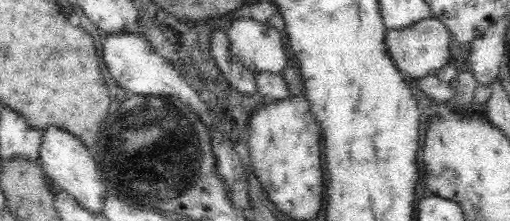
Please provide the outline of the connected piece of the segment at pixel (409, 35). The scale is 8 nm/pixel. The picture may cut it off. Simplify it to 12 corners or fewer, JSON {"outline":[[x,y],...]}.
{"outline":[[425,19],[383,36],[403,77],[435,76],[452,60],[449,30]]}

